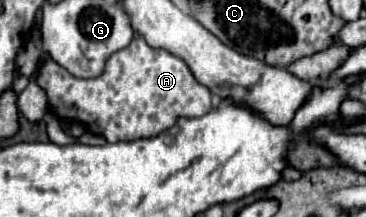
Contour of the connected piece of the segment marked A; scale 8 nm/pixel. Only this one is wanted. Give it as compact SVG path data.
M136 36L130 46L112 54L104 74L90 80L74 78L50 56L44 58L46 62L40 66L36 82L48 94L50 110L58 118L86 124L88 132L100 134L108 142L152 138L174 126L182 116L196 118L212 110L210 90L196 82L184 60L160 48L148 48L142 36Z

